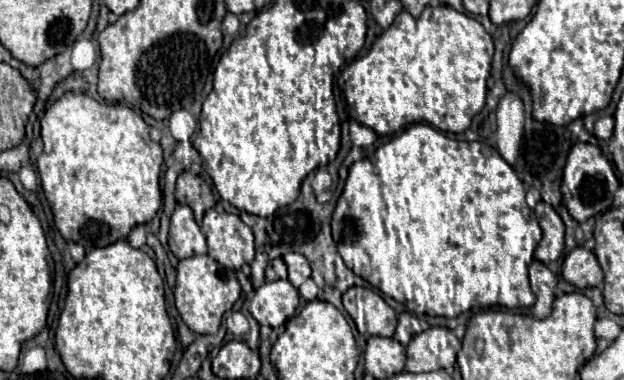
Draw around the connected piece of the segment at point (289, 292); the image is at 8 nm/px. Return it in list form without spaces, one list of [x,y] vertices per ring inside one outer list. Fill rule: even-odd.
[[[290,281],[264,283],[250,301],[250,315],[260,326],[280,327],[294,315],[298,301],[298,289]]]

